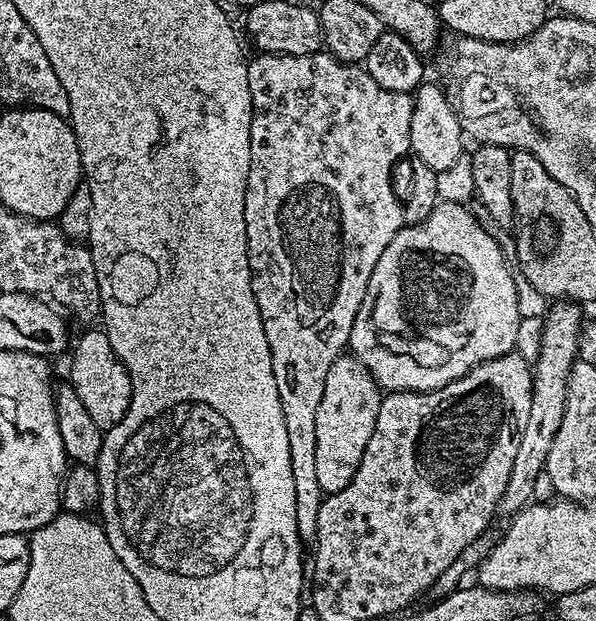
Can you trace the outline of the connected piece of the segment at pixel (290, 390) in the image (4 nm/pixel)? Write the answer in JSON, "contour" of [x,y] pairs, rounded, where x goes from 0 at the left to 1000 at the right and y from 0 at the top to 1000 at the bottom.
{"contour":[[[547,84],[505,90],[436,85],[430,92],[423,92],[414,101],[421,150],[421,256],[418,290],[411,303],[414,411],[424,477],[438,502],[438,522],[445,522],[445,548],[451,548],[458,573],[458,605],[465,605],[465,631],[471,631],[471,663],[478,663],[478,691],[485,696],[485,747],[492,747],[492,799],[498,799],[498,857],[503,868],[522,870],[527,868],[532,850],[532,824],[545,800],[539,779],[532,779],[532,657],[539,651],[539,631],[545,631],[545,605],[552,605],[552,593],[559,593],[562,581],[587,552],[592,515],[612,483],[619,444],[626,444],[626,432],[633,419],[639,419],[639,406],[653,399],[653,386],[659,386],[659,380],[666,380],[666,374],[680,362],[671,314],[663,314],[663,306],[656,301],[656,279],[663,274],[663,259],[685,253],[690,238],[691,153],[653,148],[639,142],[607,105],[574,100]]]}

